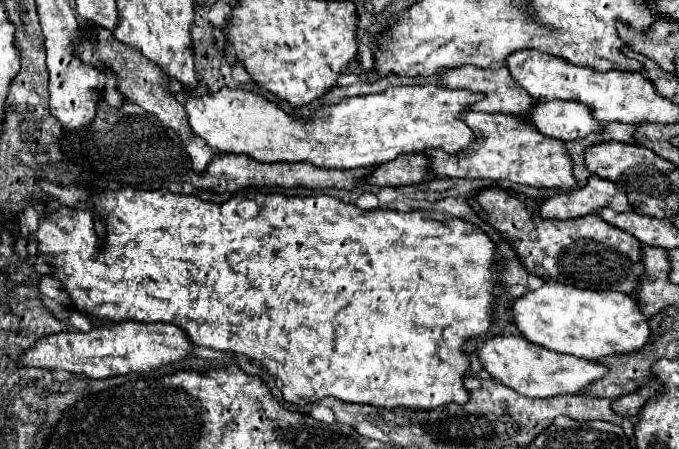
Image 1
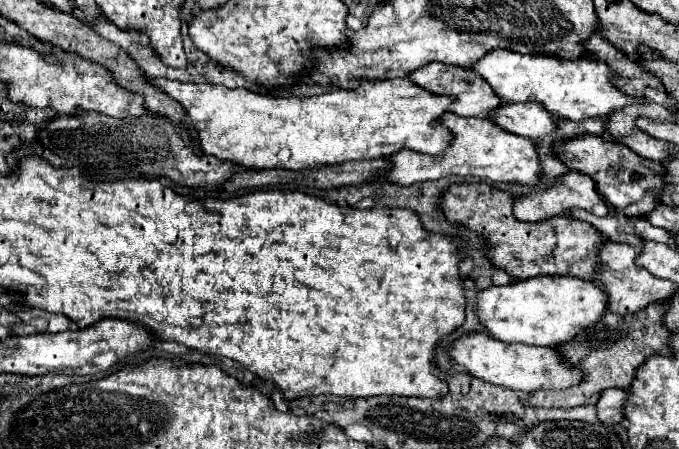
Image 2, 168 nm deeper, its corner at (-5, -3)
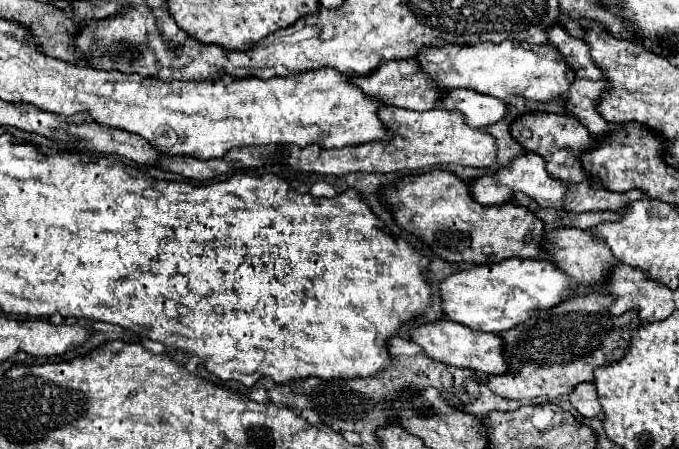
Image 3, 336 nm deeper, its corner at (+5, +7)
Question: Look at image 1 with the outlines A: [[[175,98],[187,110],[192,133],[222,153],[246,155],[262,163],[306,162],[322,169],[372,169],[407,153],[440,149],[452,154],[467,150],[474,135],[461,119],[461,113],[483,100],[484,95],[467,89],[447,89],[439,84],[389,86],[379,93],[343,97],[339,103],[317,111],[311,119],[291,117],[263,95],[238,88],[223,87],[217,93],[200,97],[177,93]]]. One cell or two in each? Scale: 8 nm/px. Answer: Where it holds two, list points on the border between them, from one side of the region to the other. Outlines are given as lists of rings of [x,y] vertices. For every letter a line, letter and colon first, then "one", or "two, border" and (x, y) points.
A: one

